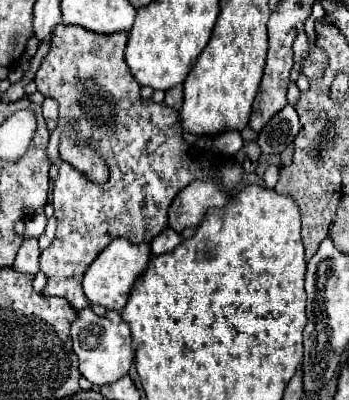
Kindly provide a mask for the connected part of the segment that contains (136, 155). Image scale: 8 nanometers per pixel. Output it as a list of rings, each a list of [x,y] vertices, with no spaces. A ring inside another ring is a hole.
[[[59,24],[55,30],[53,30],[53,38],[51,38],[51,48],[47,52],[47,56],[43,58],[39,70],[35,72],[35,84],[37,84],[37,90],[43,94],[43,96],[51,96],[53,100],[59,102],[59,126],[51,132],[51,140],[49,140],[49,158],[53,160],[53,164],[59,166],[59,176],[55,178],[55,188],[53,188],[53,206],[55,206],[55,218],[57,218],[57,234],[55,234],[55,240],[51,242],[49,248],[45,248],[41,252],[41,272],[47,276],[47,286],[43,288],[43,294],[45,296],[61,296],[61,298],[67,298],[69,304],[75,308],[75,310],[83,310],[89,306],[87,302],[87,296],[83,294],[83,286],[81,286],[81,280],[83,280],[83,274],[85,270],[91,266],[91,262],[101,254],[101,250],[115,238],[125,238],[129,240],[131,244],[141,244],[141,242],[151,242],[159,232],[165,230],[165,214],[171,206],[171,198],[175,198],[175,194],[179,190],[183,190],[183,186],[187,186],[189,182],[193,182],[195,178],[215,178],[221,186],[225,186],[225,192],[231,194],[235,190],[235,186],[241,182],[241,176],[243,176],[243,166],[241,162],[237,162],[235,158],[225,158],[225,156],[217,156],[211,160],[211,168],[201,168],[201,156],[204,156],[202,152],[193,146],[186,146],[183,140],[183,129],[181,122],[179,122],[179,114],[175,110],[171,110],[167,104],[157,104],[153,100],[141,100],[139,96],[139,84],[137,80],[131,76],[127,64],[125,64],[125,58],[123,58],[123,50],[125,50],[125,42],[127,42],[127,32],[115,32],[115,34],[97,34],[97,32],[89,32],[89,30],[83,30],[81,26],[65,26],[65,24]],[[63,132],[71,132],[73,138],[79,142],[79,144],[89,144],[101,158],[103,162],[107,164],[109,168],[109,180],[105,184],[95,184],[91,182],[85,174],[81,174],[79,170],[75,170],[69,162],[63,162],[59,158],[59,140],[61,140],[61,134]]]

